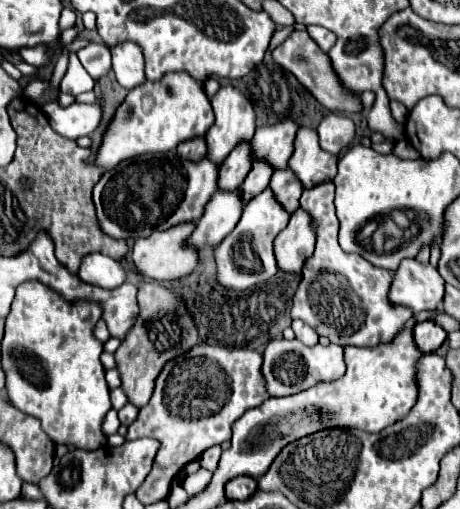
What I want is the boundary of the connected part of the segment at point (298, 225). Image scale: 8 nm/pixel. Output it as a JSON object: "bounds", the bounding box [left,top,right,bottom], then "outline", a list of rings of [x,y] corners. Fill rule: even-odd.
{"bounds":[274,211,314,273],"outline":[[[306,211],[292,213],[288,225],[274,239],[274,255],[278,269],[288,273],[300,273],[302,263],[314,251],[314,229]]]}

